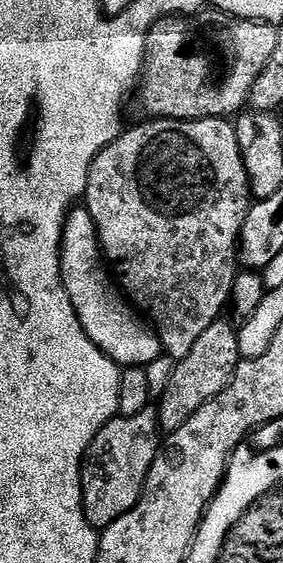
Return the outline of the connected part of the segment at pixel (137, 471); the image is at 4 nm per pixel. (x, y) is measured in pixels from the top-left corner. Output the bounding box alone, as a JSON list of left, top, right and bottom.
[80,409,161,528]

